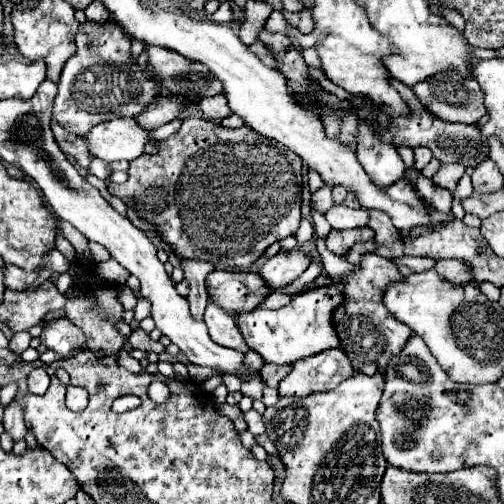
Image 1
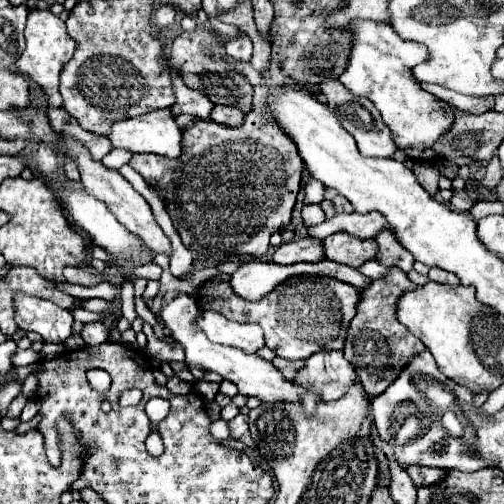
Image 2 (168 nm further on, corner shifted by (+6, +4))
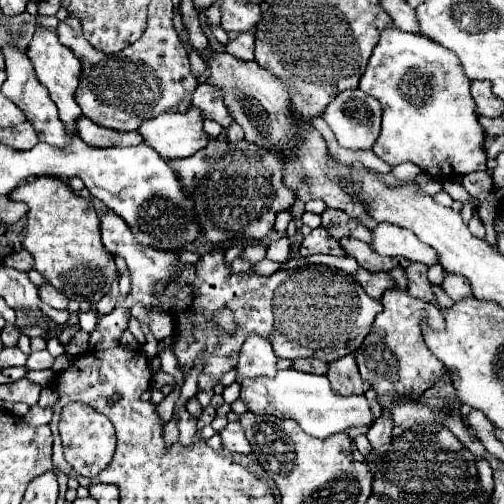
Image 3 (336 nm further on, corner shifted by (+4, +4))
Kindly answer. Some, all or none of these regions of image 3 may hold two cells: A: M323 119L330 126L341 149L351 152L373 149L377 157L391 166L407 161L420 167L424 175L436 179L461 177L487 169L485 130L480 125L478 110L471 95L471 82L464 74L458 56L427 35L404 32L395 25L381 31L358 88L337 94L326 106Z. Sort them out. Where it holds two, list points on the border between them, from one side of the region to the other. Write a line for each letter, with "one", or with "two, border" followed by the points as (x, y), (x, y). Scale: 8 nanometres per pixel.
A: two, border (358, 88), (370, 94), (381, 107), (380, 131), (372, 145), (373, 148)

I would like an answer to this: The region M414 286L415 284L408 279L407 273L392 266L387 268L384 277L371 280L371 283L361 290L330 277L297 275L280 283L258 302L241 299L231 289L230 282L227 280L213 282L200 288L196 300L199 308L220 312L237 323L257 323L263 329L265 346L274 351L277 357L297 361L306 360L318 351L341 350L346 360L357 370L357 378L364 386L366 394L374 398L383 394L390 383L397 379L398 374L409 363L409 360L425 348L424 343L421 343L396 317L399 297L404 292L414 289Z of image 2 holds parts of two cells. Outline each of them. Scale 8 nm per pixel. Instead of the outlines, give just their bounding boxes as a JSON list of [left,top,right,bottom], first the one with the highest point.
[[341,266,425,398],[196,275,359,361]]

